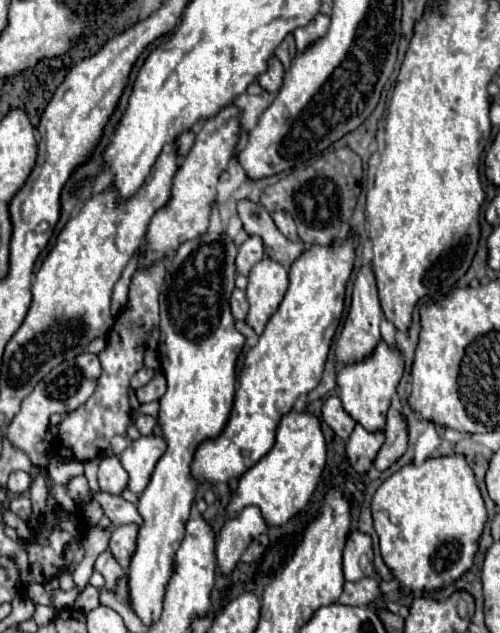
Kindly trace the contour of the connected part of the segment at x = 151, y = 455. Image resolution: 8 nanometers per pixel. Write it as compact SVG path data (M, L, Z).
M140 436L138 440L132 442L132 446L128 446L122 452L120 462L130 476L128 480L130 492L140 494L148 486L154 466L164 452L166 452L166 442L162 436Z

